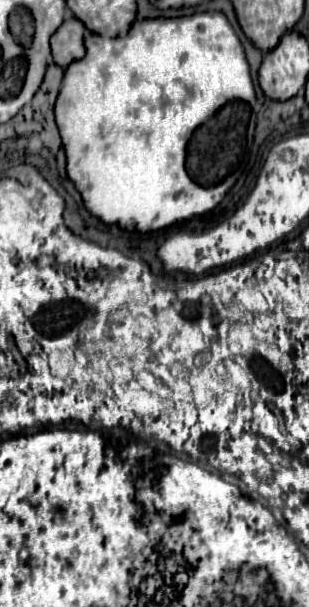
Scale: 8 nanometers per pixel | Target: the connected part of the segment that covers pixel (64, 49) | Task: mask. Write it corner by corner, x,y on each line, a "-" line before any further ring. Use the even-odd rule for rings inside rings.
77,18
65,20
57,32
51,36
51,50
53,50
53,60
57,66
67,68
71,62
81,60
85,56
85,46
83,46
83,22

